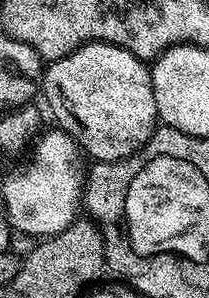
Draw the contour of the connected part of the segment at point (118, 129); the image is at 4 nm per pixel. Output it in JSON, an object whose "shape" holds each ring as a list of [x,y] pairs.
{"shape":[[[84,44],[79,50],[52,61],[43,72],[44,96],[57,119],[54,120],[56,127],[72,136],[97,162],[126,160],[128,156],[134,156],[159,127],[150,65],[114,44]]]}

